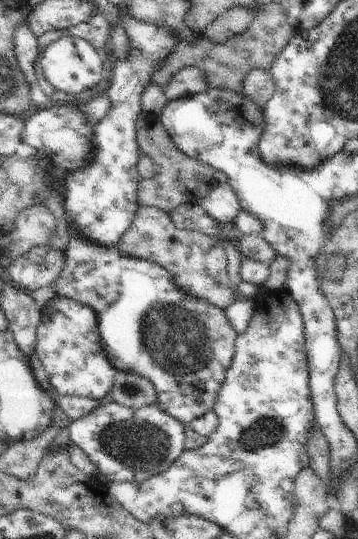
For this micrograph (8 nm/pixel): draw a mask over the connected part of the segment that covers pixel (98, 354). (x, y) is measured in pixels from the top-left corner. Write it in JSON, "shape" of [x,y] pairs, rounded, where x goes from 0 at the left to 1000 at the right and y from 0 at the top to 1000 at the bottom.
{"shape":[[[154,551],[140,566],[115,571],[117,588],[103,610],[103,638],[98,655],[123,677],[128,696],[145,714],[145,727],[173,737],[184,733],[207,737],[246,737],[282,742],[310,727],[327,694],[291,655],[291,640],[274,614],[274,588],[251,566],[223,566],[190,551]]]}

